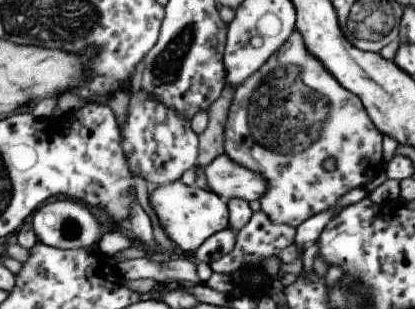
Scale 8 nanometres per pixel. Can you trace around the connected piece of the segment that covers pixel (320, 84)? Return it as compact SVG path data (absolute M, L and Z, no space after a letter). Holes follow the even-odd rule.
M298 30L286 38L286 41L260 66L250 77L247 77L238 87L236 87L228 112L224 130L225 154L233 162L242 165L247 170L258 172L267 181L266 193L261 197L261 210L268 216L268 219L275 224L288 224L297 228L306 219L313 215L326 211L351 189L364 187L372 177L378 177L386 169L386 162L383 160L383 133L372 123L364 109L362 100L348 91L340 82L323 66L323 63L314 57L306 47L302 34ZM333 157L336 160L334 171L324 171L322 163L325 159Z

